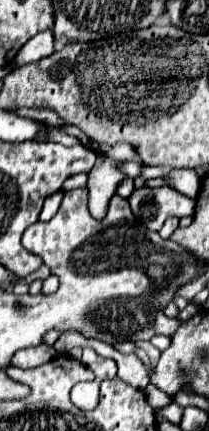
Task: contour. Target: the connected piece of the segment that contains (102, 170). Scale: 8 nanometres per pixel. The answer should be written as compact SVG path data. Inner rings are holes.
M98 155L98 163L94 163L86 183L88 209L94 219L102 219L106 215L106 207L124 179L126 175L120 171L120 165L114 159Z

